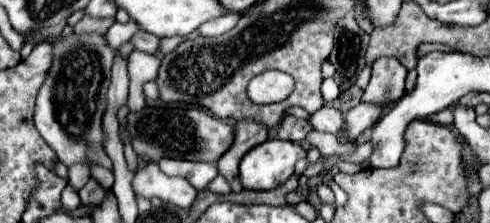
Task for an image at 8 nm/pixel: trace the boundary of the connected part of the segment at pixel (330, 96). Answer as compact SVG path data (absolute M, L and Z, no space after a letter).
M324 79L324 83L322 83L322 97L324 97L324 101L326 103L332 103L332 101L336 101L338 97L340 97L340 87L336 85L336 81L334 79Z

